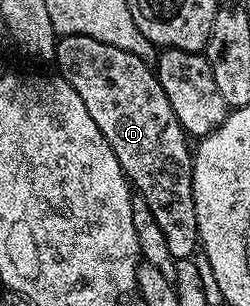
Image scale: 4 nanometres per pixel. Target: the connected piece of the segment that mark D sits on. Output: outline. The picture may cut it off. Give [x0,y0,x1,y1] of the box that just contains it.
[56,35,199,259]

